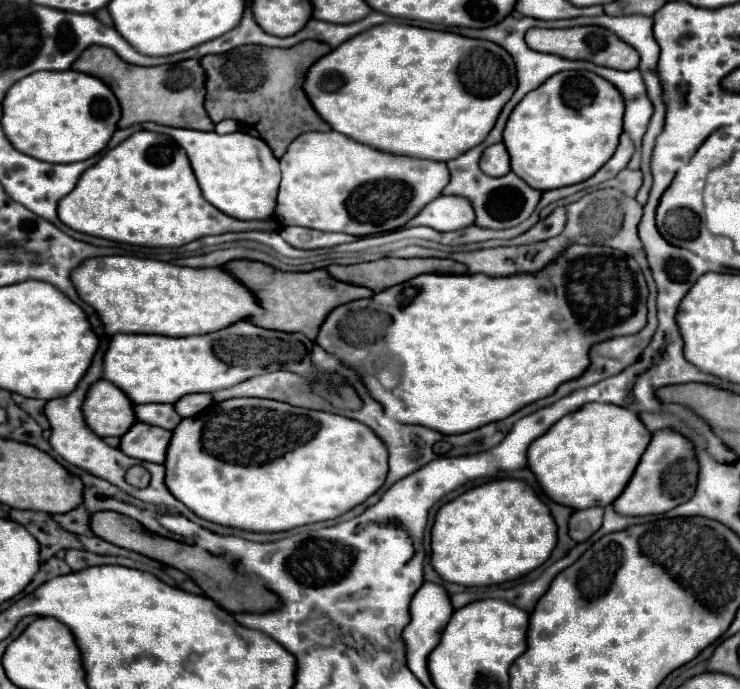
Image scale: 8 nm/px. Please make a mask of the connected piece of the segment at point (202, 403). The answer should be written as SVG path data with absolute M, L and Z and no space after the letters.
M189 394L189 396L183 396L175 404L175 408L177 408L177 414L181 418L191 418L191 416L201 414L211 404L213 404L213 396L211 394Z

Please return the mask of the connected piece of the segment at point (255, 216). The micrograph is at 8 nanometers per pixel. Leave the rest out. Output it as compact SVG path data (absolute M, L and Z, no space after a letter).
M147 124L147 130L167 134L185 148L203 196L215 208L239 220L267 220L273 216L281 182L280 163L261 138L245 132L221 136L217 132L199 132L187 128L159 128L157 124Z

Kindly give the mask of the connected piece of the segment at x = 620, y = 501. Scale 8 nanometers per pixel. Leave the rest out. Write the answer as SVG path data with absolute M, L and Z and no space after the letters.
M667 428L653 434L651 444L647 446L641 462L629 480L623 494L613 502L615 510L625 516L647 516L647 514L663 514L671 508L687 502L697 488L699 462L695 456L695 446L683 434Z

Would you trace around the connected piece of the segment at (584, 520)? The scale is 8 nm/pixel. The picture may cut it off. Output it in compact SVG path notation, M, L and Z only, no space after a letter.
M587 508L587 510L575 510L569 520L569 536L575 542L587 540L591 534L595 534L603 524L603 508Z

